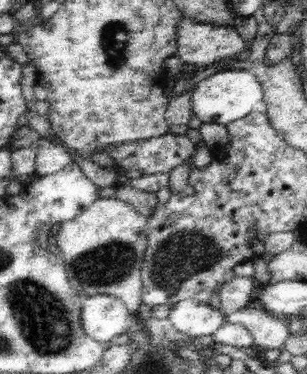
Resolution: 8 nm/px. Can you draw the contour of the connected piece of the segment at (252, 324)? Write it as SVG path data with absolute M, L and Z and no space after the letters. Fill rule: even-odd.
M256 300L235 313L226 316L226 321L244 325L253 336L255 345L267 350L283 351L289 334L287 322L273 316L263 304Z

